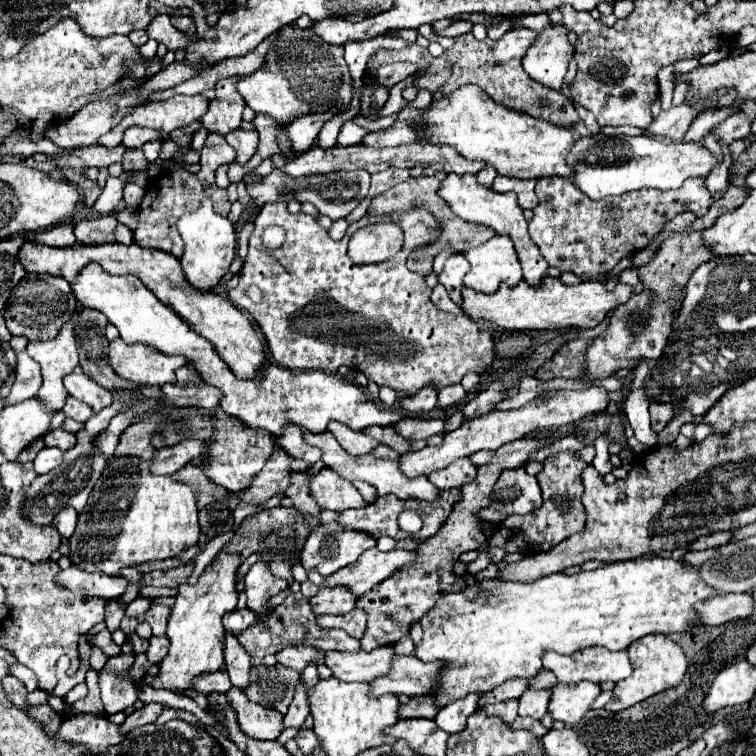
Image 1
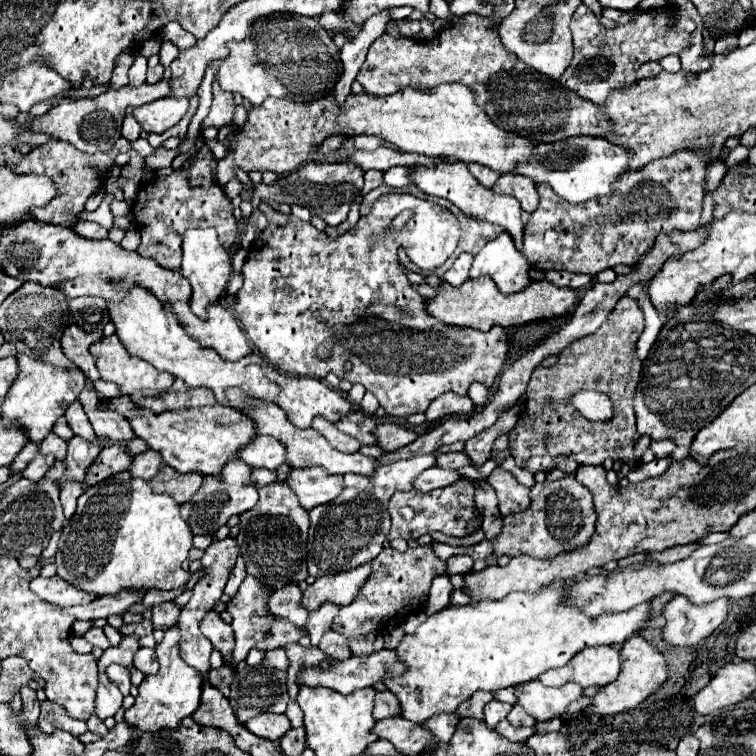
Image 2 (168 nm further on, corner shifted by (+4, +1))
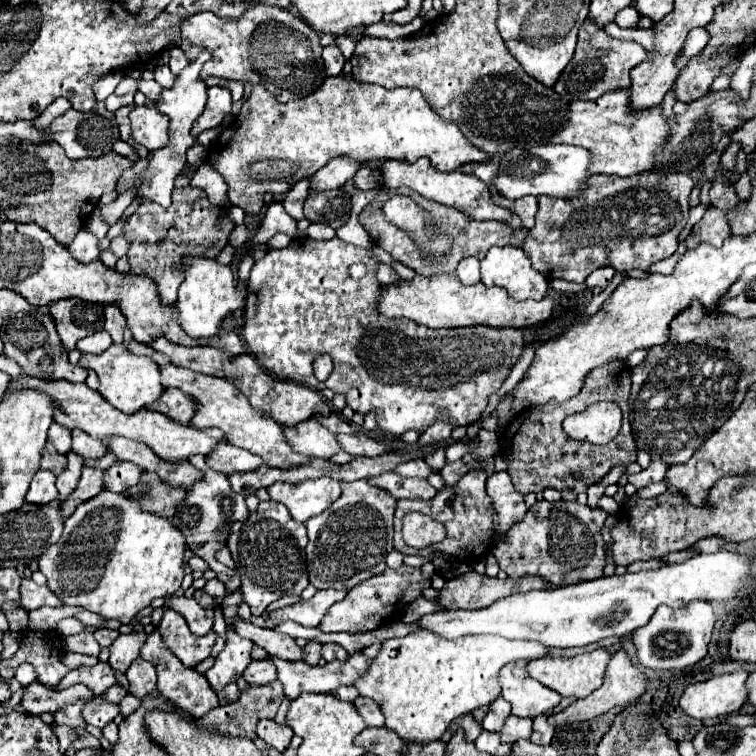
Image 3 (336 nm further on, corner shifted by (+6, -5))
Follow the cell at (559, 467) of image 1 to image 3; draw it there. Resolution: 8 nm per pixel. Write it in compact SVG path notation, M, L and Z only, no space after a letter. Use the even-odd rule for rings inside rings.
M538 500L530 506L526 518L516 522L508 532L506 540L492 548L494 558L508 576L518 578L524 574L538 574L556 586L576 584L580 580L594 580L602 576L606 566L606 548L602 540L602 526L606 522L606 512L600 508L590 508L580 502L546 502Z

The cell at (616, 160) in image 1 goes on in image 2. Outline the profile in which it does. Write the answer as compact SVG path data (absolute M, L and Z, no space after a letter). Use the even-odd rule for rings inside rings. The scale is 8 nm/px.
M576 136L576 138L564 138L560 142L552 142L552 144L538 144L532 156L532 162L526 162L524 166L520 166L520 170L516 170L522 176L532 178L536 184L546 182L552 186L552 190L562 196L564 200L578 204L578 202L586 202L590 198L598 198L598 196L606 196L612 192L612 182L624 172L628 170L628 162L632 158L630 150L624 150L620 146L610 144L606 138L598 138L598 136ZM562 154L568 156L566 166L564 168L550 168L550 162L558 160Z

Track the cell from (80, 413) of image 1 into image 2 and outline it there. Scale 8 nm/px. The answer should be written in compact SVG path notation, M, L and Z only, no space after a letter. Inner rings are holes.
M74 402L74 404L66 410L64 416L66 416L68 426L72 428L72 432L74 432L76 436L82 436L82 438L88 440L88 442L92 442L92 438L96 438L92 426L90 426L90 422L88 422L88 416L84 414L80 402Z

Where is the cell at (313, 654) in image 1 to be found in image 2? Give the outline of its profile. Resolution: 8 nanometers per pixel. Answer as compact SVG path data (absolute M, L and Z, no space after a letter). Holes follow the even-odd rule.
M276 648L276 650L268 650L264 660L262 660L262 666L266 668L276 668L276 670L286 670L288 668L288 656L282 648Z

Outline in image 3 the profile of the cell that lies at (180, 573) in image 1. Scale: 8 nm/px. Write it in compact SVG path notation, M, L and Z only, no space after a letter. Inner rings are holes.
M42 606L38 610L30 612L30 628L32 630L54 630L58 620L74 616L76 612L80 612L82 608L74 608L74 606L62 606L62 608L50 608L50 606Z

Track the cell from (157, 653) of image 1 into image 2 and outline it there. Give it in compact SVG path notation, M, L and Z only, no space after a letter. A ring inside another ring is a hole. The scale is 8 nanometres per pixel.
M140 648L134 654L134 666L136 670L140 670L142 674L156 674L158 670L158 662L156 662L156 652L152 648Z

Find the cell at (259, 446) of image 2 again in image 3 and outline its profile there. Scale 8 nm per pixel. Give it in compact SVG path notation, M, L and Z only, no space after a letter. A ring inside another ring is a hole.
M228 442L218 444L216 452L206 456L208 464L218 470L218 472L226 472L226 474L234 474L234 472L250 472L256 470L260 466L264 466L262 458L258 454L252 454L244 448L236 448Z

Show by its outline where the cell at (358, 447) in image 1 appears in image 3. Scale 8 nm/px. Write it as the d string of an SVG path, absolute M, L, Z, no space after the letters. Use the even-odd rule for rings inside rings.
M310 418L294 428L286 428L286 438L298 452L306 456L318 456L318 458L330 458L338 452L342 452L336 436L328 432L318 420Z

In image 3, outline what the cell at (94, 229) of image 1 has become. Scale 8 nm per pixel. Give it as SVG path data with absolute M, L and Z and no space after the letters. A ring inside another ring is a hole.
M80 230L74 238L74 242L68 246L68 250L78 262L84 262L84 264L88 264L90 260L96 260L100 256L98 238L90 230Z

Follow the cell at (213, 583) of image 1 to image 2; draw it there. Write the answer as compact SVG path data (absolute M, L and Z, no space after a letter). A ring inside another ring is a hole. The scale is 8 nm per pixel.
M172 626L166 630L164 640L156 646L156 656L160 662L160 670L154 676L146 676L140 684L140 694L136 696L136 704L124 712L124 722L132 726L132 742L128 744L130 752L134 752L136 740L140 740L146 732L160 732L160 730L178 730L180 722L192 716L198 708L200 694L202 694L202 674L188 666L178 654L178 640L180 630Z

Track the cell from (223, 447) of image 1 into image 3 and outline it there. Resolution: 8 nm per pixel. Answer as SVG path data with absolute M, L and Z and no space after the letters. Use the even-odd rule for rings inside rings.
M22 376L20 380L10 382L8 390L14 390L14 388L38 388L38 390L50 394L52 400L58 404L54 422L66 426L68 430L82 428L86 434L90 434L98 440L104 440L112 434L120 434L120 436L144 442L158 458L162 458L170 464L180 464L194 454L208 456L216 448L216 444L224 442L224 432L220 432L218 428L198 430L198 428L192 428L190 424L180 424L160 412L154 412L154 410L142 408L134 414L124 414L118 408L114 408L106 398L102 398L100 392L90 390L86 384L72 384L72 382L62 382L62 380L38 380L32 376Z

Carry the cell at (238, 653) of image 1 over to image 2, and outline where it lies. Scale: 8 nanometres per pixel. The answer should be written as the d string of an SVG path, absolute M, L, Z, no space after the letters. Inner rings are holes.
M210 610L202 622L200 622L200 630L202 634L212 642L212 646L226 658L230 660L232 656L232 628L230 624L226 624L218 612Z

